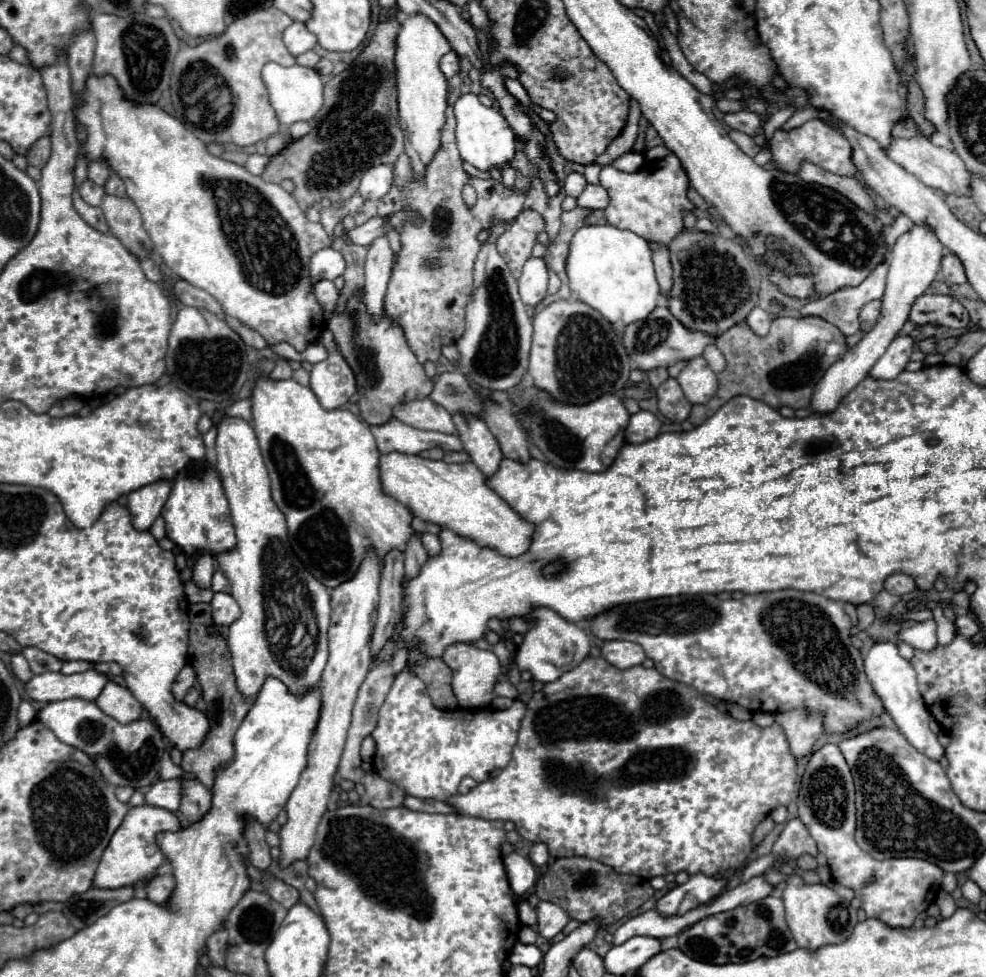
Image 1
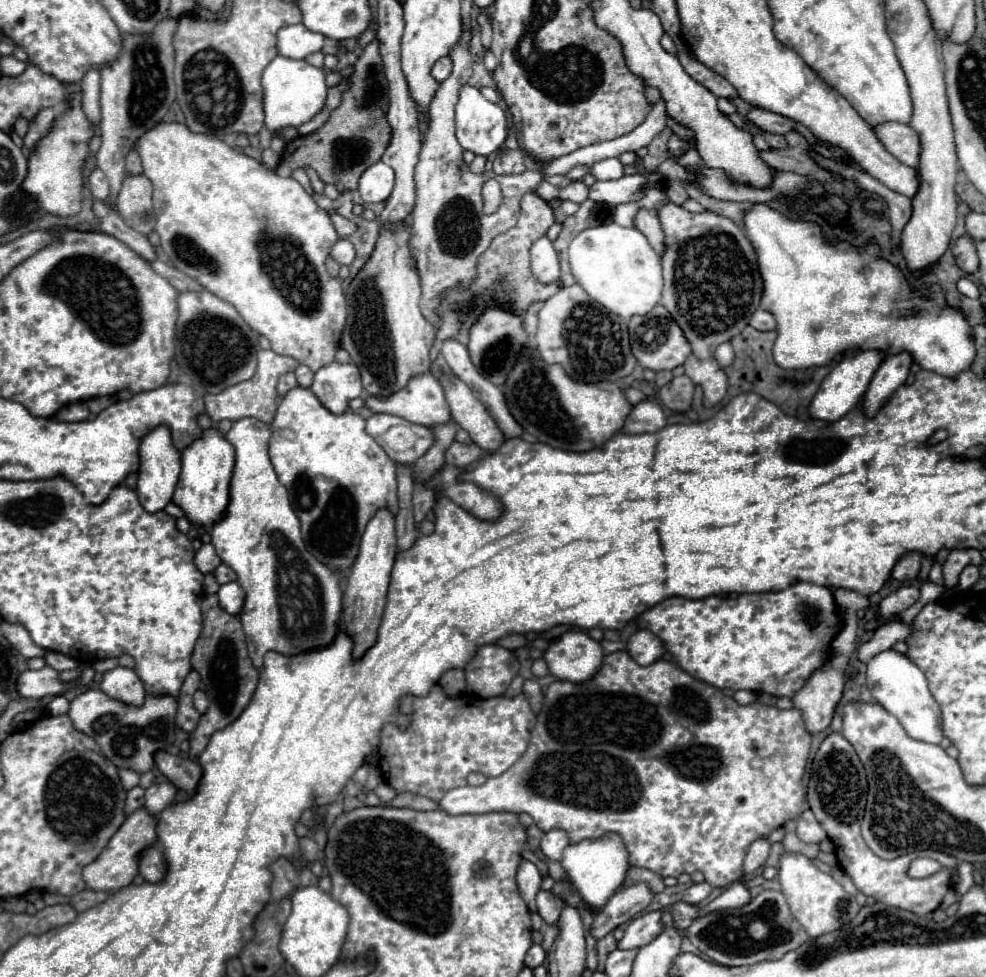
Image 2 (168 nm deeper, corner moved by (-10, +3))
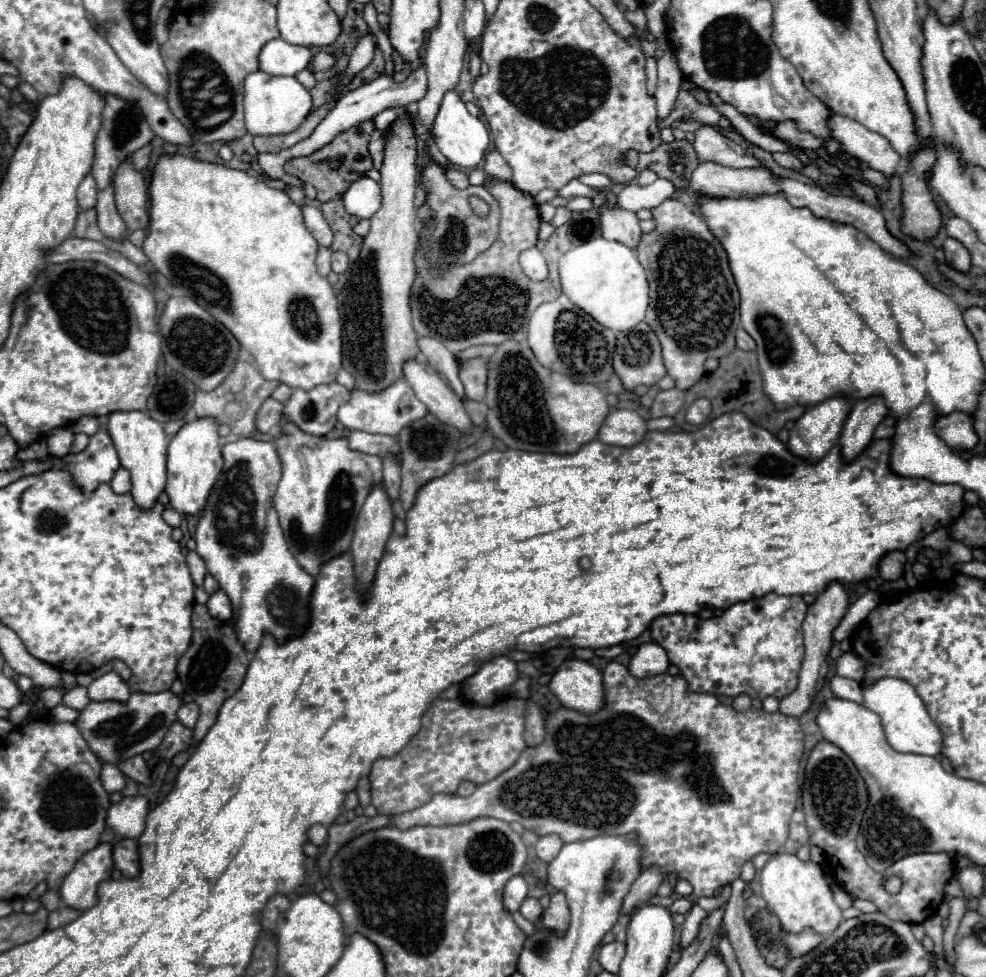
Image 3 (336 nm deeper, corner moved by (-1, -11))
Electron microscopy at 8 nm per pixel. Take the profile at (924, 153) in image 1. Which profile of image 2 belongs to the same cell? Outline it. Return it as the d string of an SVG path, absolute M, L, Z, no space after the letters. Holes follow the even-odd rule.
M887 122L883 126L877 126L875 134L897 160L911 168L919 168L921 138L919 134L915 134L915 130L911 130L909 124Z

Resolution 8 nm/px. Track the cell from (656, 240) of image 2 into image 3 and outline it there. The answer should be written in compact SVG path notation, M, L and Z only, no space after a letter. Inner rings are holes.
M602 204L598 208L600 224L602 224L602 238L616 240L620 244L626 244L628 248L636 248L640 240L640 220L634 212L618 208L618 206L606 206Z

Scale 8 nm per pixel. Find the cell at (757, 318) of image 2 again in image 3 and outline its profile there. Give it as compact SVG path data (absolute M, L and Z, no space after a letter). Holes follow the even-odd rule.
M738 328L738 330L736 330L736 346L738 346L740 350L754 350L754 340L750 338L748 332L744 332L742 328Z

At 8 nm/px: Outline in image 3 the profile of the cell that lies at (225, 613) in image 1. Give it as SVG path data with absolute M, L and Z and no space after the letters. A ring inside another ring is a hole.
M222 590L214 592L214 594L210 596L210 600L208 600L206 606L208 606L208 612L210 612L214 618L218 618L218 620L230 620L230 618L232 618L230 600L228 600L228 596L226 596Z

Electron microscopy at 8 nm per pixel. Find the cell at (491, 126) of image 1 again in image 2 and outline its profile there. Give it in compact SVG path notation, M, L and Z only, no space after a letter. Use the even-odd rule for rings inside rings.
M465 84L459 94L459 104L457 104L457 140L463 146L463 150L469 150L473 154L489 156L497 150L501 150L503 142L507 140L509 128L507 128L507 116L505 110L499 104L489 102L477 88Z

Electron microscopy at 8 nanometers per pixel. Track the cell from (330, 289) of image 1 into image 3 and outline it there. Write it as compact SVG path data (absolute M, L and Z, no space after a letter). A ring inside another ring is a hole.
M324 246L318 248L316 268L318 268L318 274L320 274L320 276L328 276L328 272L330 272L330 254L332 254L330 248L324 248Z

